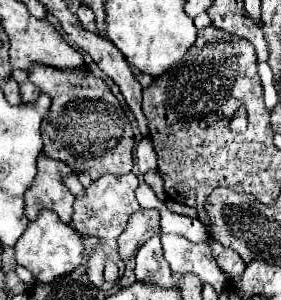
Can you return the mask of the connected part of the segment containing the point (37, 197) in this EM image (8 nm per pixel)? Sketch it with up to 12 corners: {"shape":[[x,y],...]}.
{"shape":[[45,154],[25,192],[25,216],[43,208],[71,222],[73,194],[61,178],[71,168]]}

